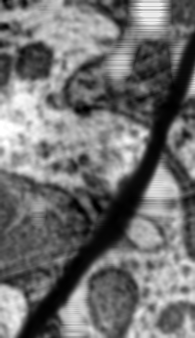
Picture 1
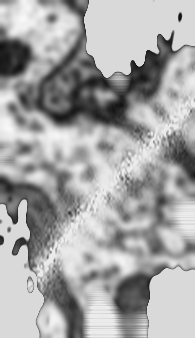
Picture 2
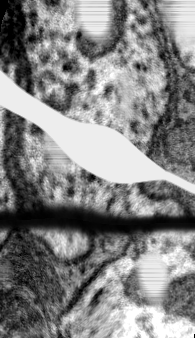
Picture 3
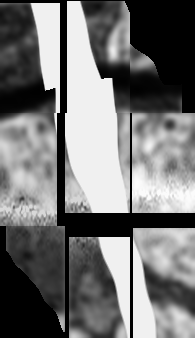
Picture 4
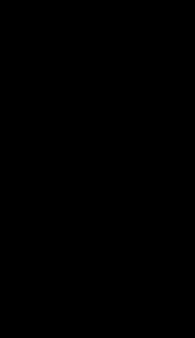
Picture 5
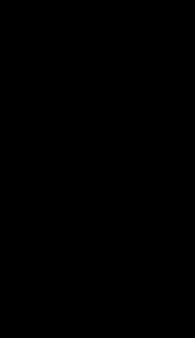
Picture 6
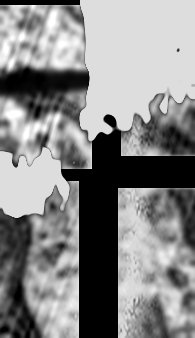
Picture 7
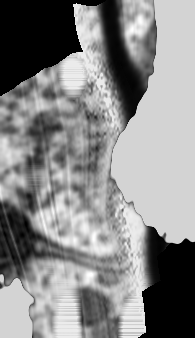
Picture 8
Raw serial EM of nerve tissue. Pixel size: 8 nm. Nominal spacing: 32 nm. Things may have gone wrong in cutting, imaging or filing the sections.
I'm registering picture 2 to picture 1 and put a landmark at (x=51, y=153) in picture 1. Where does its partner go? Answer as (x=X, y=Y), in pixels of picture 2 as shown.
(x=25, y=152)

